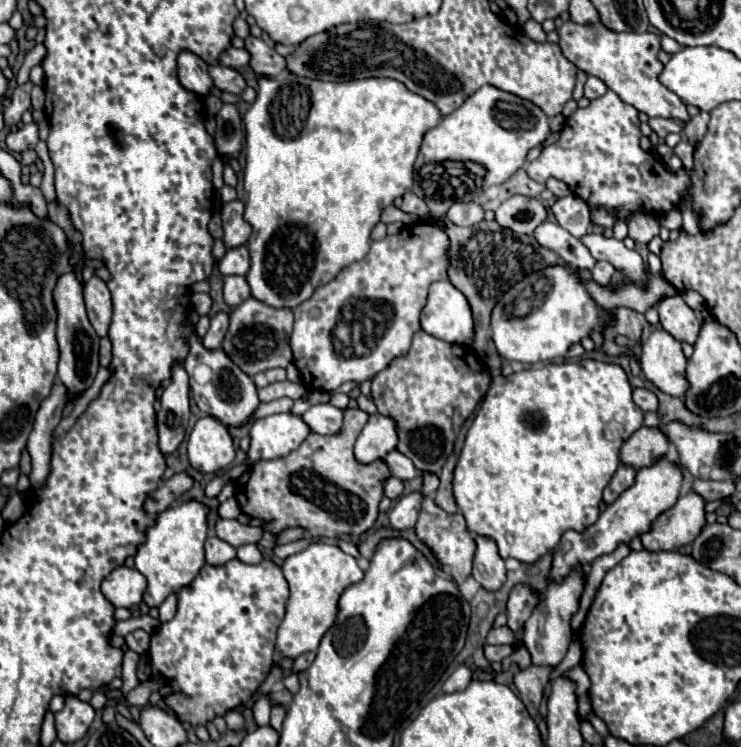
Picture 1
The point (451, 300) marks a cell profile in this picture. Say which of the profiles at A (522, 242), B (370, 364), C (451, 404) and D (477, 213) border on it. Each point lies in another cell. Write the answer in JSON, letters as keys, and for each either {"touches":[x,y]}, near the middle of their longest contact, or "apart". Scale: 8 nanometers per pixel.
{"A":{"touches":[469,306]},"B":{"touches":[426,300]},"C":{"touches":[444,340]},"D":"apart"}

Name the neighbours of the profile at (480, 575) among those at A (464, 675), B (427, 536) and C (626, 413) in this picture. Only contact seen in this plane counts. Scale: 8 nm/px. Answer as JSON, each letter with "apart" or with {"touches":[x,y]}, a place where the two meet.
{"A":"apart","B":{"touches":[473,555]},"C":{"touches":[495,544]}}

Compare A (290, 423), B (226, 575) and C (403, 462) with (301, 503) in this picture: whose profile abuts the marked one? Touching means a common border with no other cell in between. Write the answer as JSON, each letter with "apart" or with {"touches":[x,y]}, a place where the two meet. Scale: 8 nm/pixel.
{"A":{"touches":[284,454]},"B":"apart","C":{"touches":[387,467]}}

